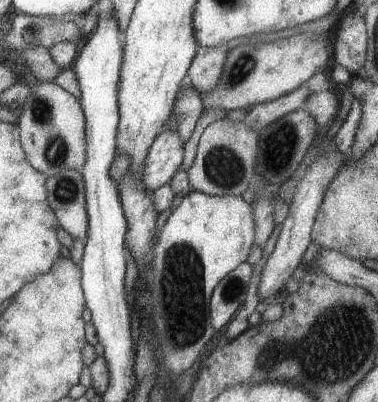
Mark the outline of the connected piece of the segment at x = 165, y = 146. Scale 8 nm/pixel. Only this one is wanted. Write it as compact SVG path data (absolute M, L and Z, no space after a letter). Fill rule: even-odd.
M167 128L155 138L145 158L140 182L146 190L155 191L166 184L181 169L184 141L178 129Z

